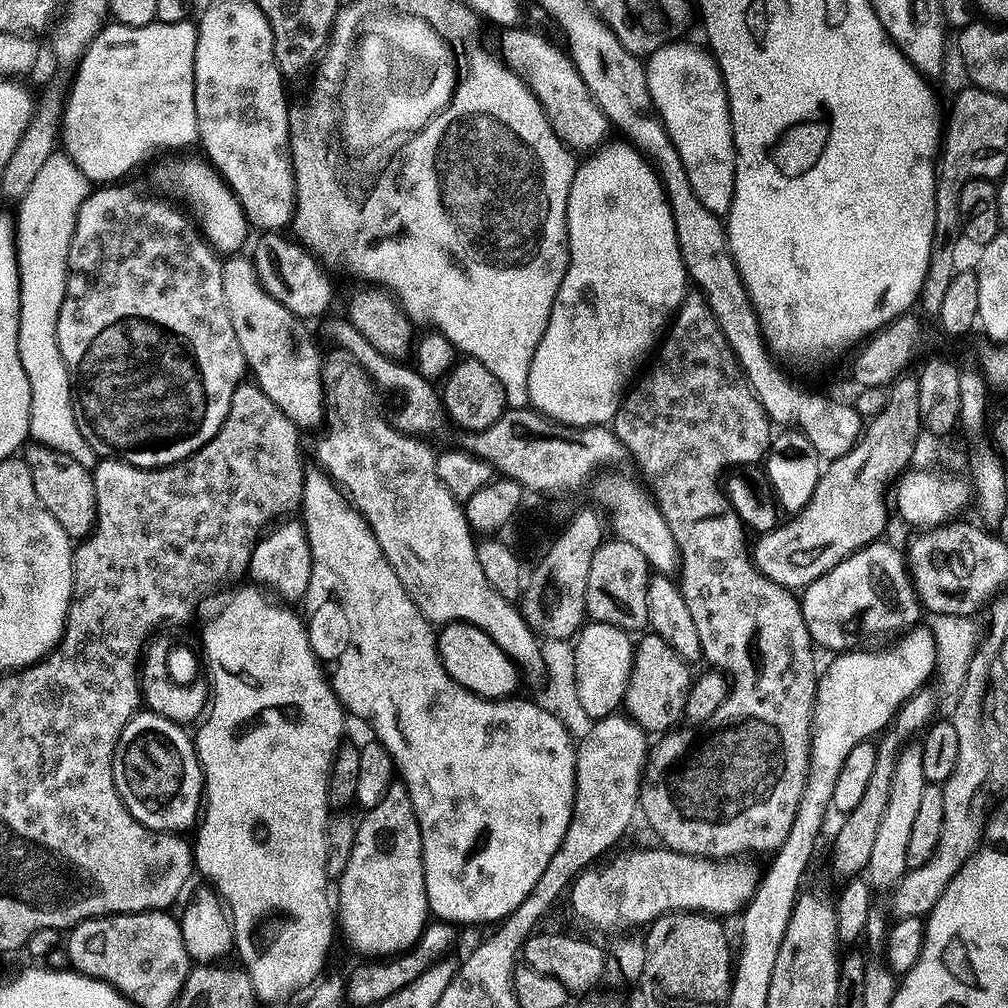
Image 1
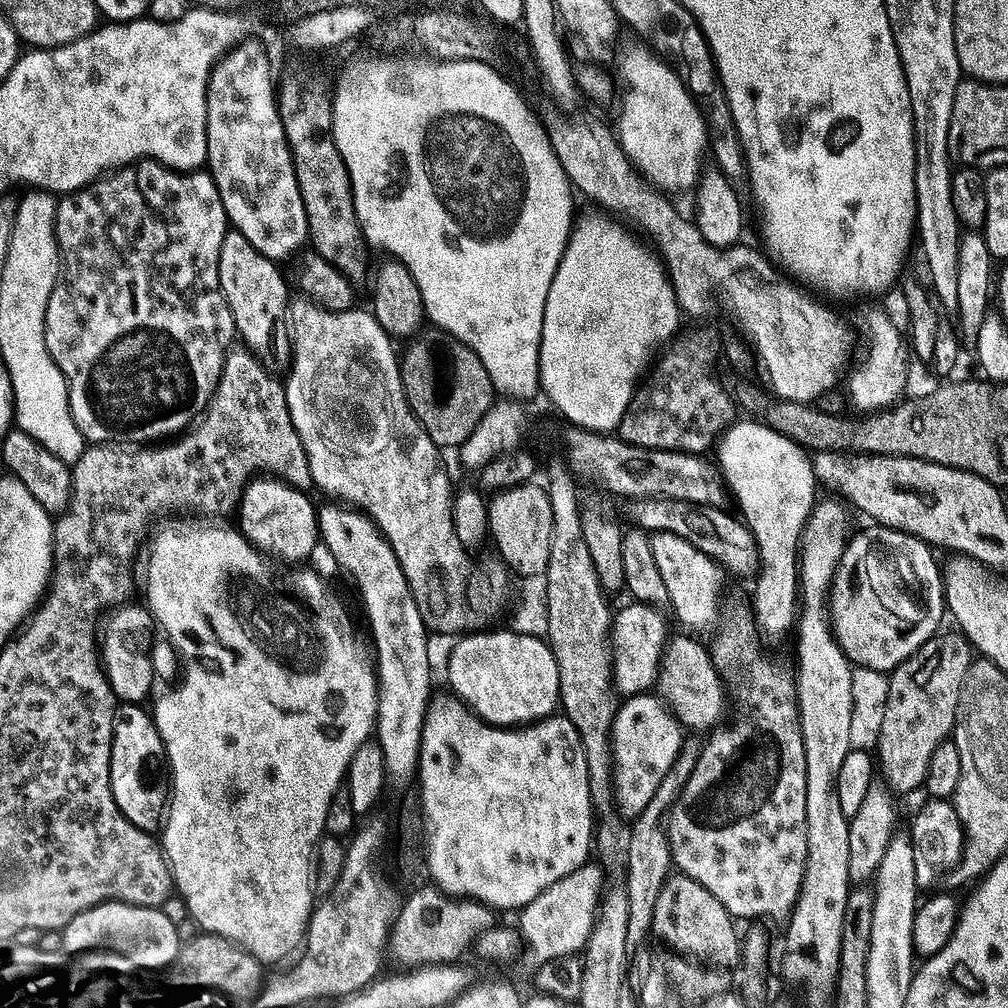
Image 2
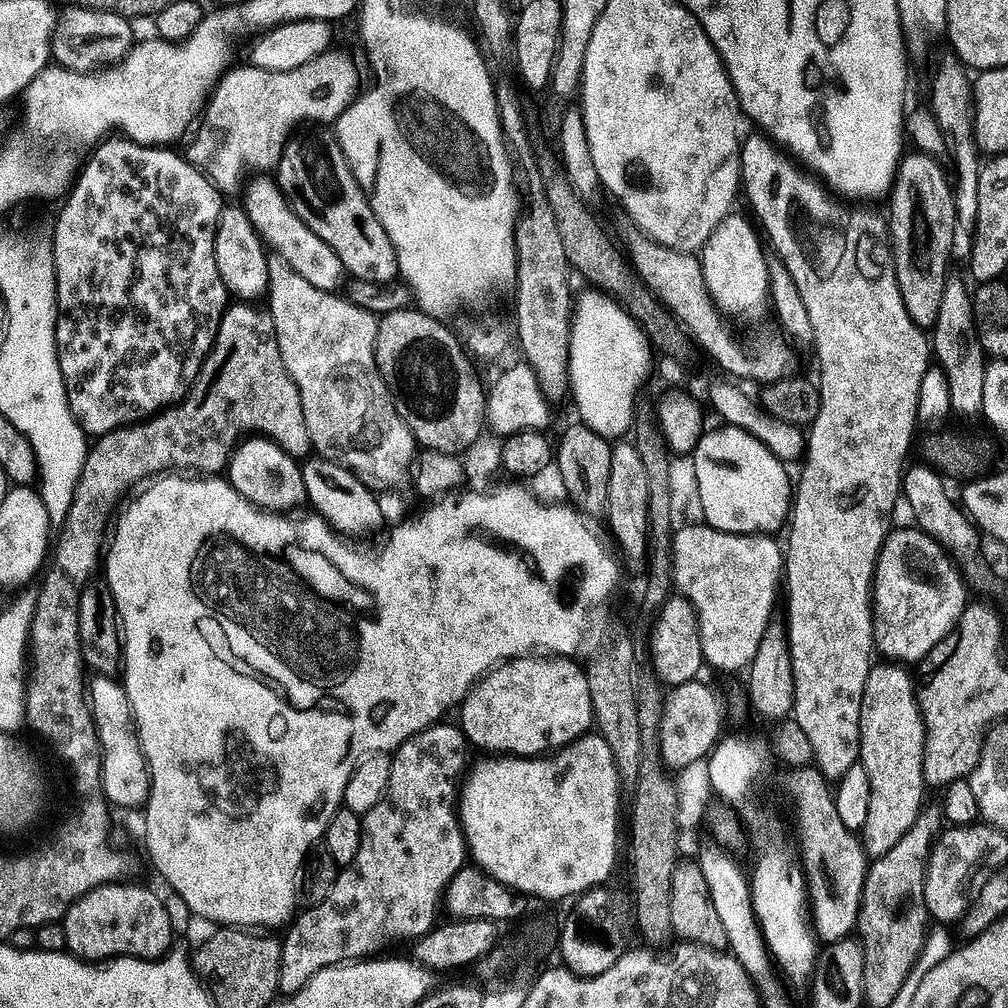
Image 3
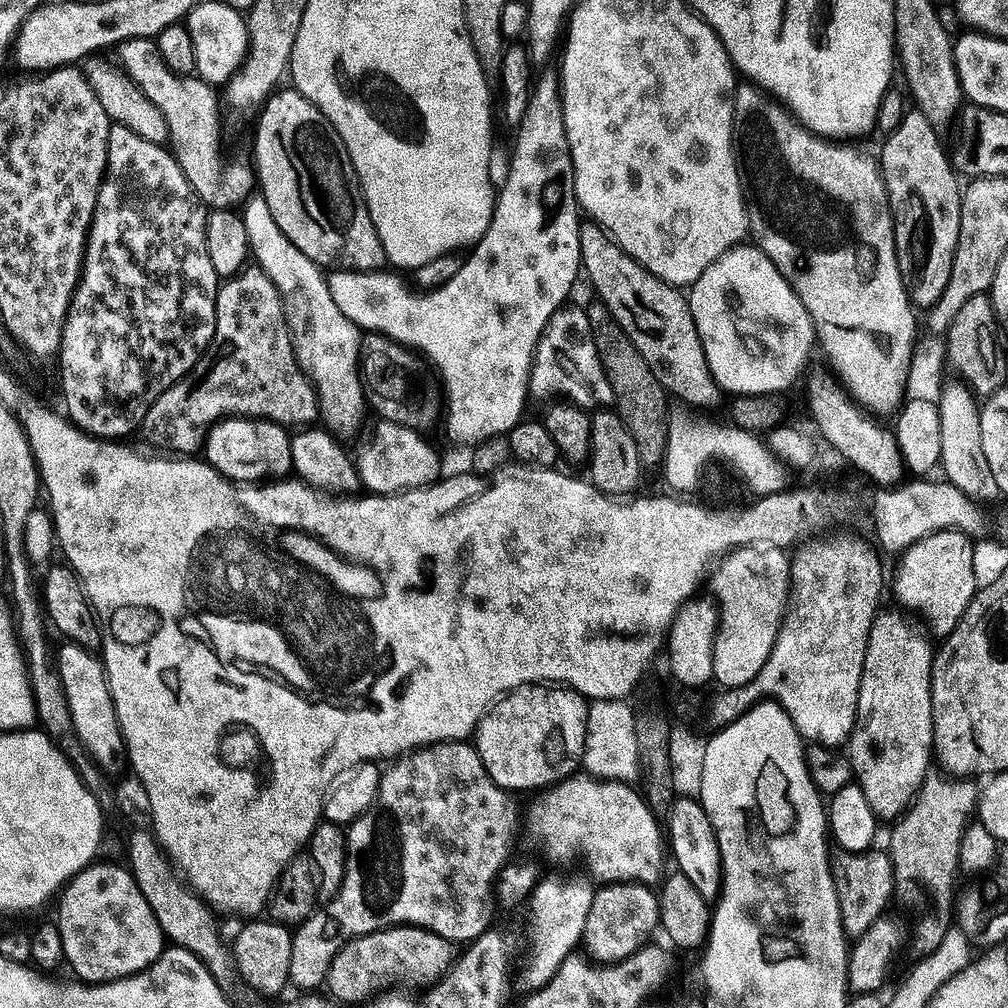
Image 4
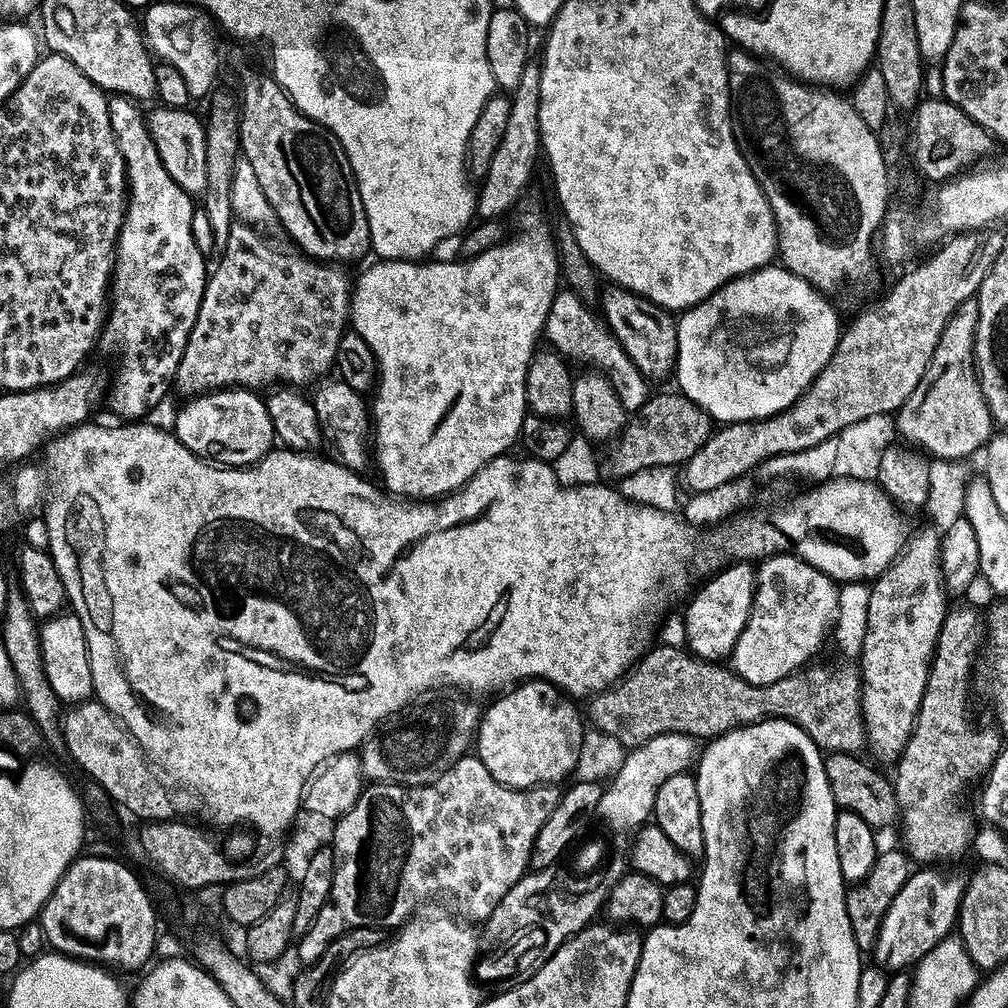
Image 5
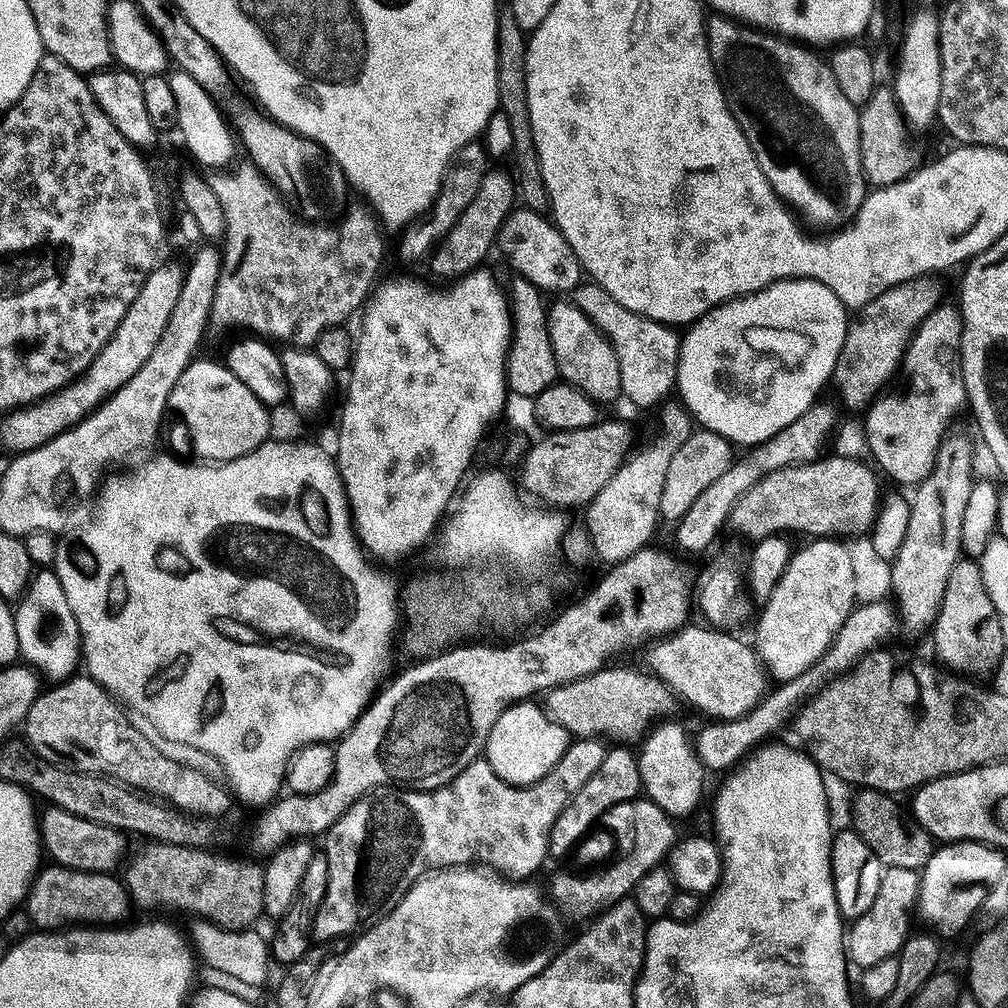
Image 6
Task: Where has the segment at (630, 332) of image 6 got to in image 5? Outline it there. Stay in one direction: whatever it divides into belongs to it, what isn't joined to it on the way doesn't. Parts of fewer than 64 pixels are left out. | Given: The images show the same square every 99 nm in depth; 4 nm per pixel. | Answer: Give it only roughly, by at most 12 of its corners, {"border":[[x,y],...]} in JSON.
{"border":[[561,290],[546,340],[602,372],[635,414],[649,381],[575,291]]}

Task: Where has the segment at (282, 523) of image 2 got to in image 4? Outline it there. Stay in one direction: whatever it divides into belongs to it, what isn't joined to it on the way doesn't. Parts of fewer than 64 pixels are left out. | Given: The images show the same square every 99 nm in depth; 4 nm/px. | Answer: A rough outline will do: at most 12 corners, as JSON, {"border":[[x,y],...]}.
{"border":[[224,418],[203,459],[237,486],[293,475],[289,429]]}

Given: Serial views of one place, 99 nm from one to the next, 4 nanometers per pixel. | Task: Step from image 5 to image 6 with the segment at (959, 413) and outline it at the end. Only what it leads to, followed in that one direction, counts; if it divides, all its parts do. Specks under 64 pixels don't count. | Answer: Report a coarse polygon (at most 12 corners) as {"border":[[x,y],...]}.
{"border":[[933,311],[897,392],[862,425],[875,467],[919,486],[968,404],[964,321]]}

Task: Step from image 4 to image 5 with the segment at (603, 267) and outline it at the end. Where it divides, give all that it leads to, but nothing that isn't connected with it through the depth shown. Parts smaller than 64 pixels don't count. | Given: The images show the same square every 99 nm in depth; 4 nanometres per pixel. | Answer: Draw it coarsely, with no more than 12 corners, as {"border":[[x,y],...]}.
{"border":[[611,287],[605,323],[650,382],[675,373],[677,321]]}

